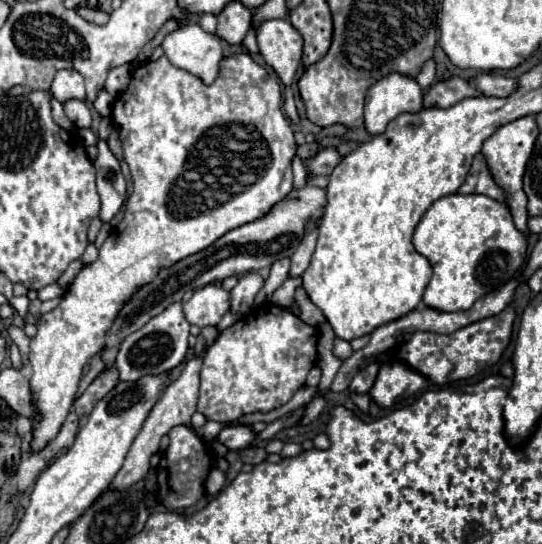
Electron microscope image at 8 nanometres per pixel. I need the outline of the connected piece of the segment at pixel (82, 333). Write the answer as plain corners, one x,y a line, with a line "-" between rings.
248,53
224,57
220,61
220,73
210,85
202,83
200,77
174,67
168,57
148,61
134,71
128,89
116,99
112,119
120,129
134,193
127,199
128,213
124,209
124,219
112,229
112,235
100,247
98,259
82,267
66,289
60,305
42,315
36,325
38,331
32,337
28,353
34,371
30,379
32,405
40,415
38,421
32,417
32,453
42,451
58,435
74,403
82,367
102,349
106,331
124,301
128,301
128,297
132,297
132,293
144,283
152,281
160,269
206,249
232,229
264,217
294,189
292,159
298,145
292,135
292,125
282,111
280,85

